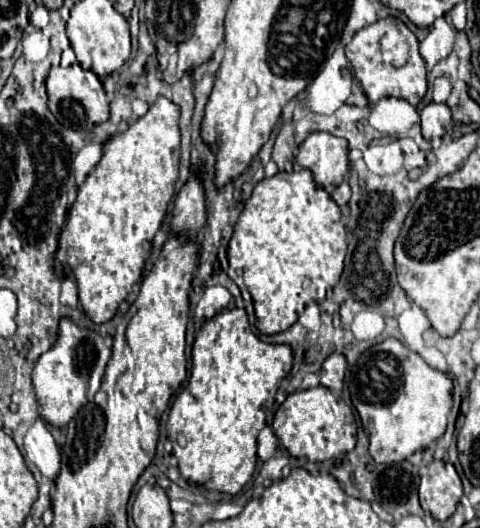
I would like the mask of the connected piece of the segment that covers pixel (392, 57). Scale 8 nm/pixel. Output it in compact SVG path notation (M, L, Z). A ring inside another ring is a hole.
M398 17L378 19L376 23L360 29L346 45L346 57L350 59L354 75L368 99L400 97L410 105L418 105L426 95L428 71L424 59L418 53L418 39Z

